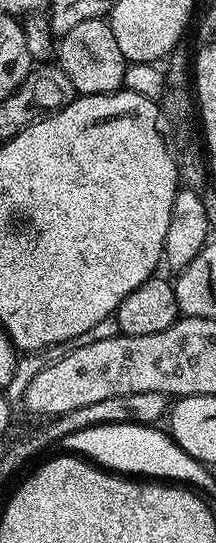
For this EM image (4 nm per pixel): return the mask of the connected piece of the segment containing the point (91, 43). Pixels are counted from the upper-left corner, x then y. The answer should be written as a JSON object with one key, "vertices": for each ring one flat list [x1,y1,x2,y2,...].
{"vertices":[[93,18,92,20,80,20,72,32,61,35,56,46,56,64,72,80,72,88,75,95,83,94,115,94,123,89,126,67,128,65,124,52,116,45,116,36,112,36,112,28,106,18]]}

